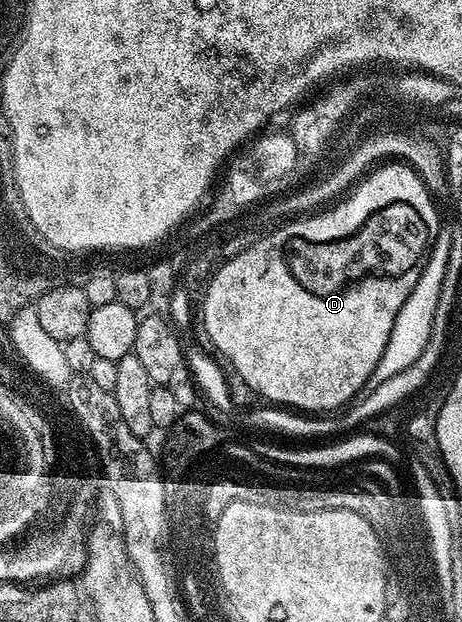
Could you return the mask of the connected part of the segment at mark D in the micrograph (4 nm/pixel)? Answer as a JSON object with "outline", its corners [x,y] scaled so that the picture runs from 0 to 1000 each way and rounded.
{"outline":[[[842,259],[814,272],[801,273],[758,305],[755,318],[742,323],[742,331],[727,333],[721,346],[693,344],[673,349],[669,359],[626,362],[617,371],[600,371],[587,383],[565,389],[565,394],[535,400],[532,410],[513,416],[513,423],[496,423],[494,431],[476,441],[463,442],[459,465],[442,463],[444,476],[444,532],[457,550],[470,556],[470,564],[489,579],[494,588],[517,593],[517,606],[543,619],[550,637],[565,635],[591,651],[615,651],[626,658],[641,658],[652,664],[721,664],[727,654],[745,656],[747,646],[771,643],[779,622],[788,617],[805,596],[820,587],[820,577],[831,568],[840,542],[846,539],[848,523],[857,505],[864,503],[883,474],[896,465],[918,436],[920,423],[929,416],[946,371],[946,339],[937,334],[939,322],[926,302],[913,294],[909,283],[868,259]]]}

